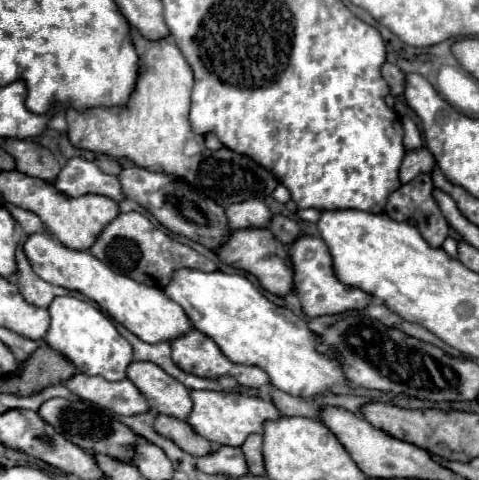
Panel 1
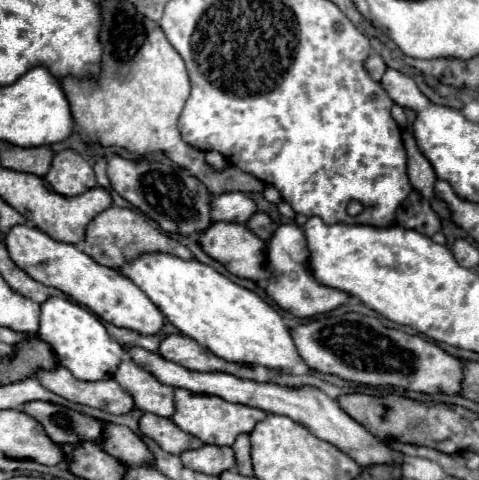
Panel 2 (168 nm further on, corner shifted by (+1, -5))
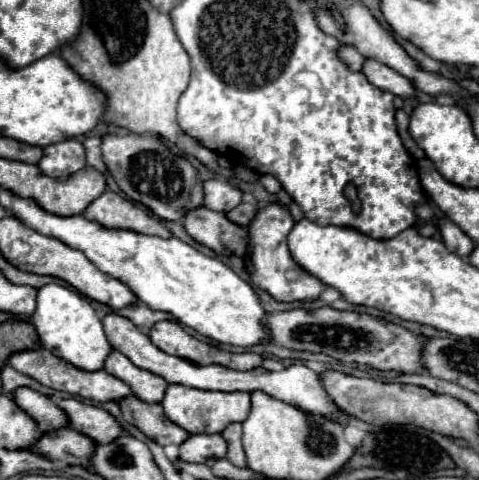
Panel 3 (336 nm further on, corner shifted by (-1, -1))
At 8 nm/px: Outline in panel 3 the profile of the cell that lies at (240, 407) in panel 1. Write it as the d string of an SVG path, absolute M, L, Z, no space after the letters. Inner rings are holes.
M170 384L160 404L166 416L190 434L220 434L228 424L244 422L246 416L250 414L248 392L210 392L210 390L196 390L182 384Z

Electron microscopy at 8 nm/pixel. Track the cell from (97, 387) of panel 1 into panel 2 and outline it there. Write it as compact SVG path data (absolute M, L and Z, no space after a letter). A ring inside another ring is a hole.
M56 366L54 370L40 368L36 370L34 376L46 390L70 402L100 408L110 414L124 414L134 408L132 396L124 392L120 384L116 384L114 378L98 380L98 382L84 382L84 380L76 380L64 366Z

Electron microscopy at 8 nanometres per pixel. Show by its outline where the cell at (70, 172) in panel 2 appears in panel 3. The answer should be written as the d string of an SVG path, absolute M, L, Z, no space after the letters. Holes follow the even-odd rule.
M70 138L44 148L40 170L56 180L66 180L86 166L86 150L82 142Z

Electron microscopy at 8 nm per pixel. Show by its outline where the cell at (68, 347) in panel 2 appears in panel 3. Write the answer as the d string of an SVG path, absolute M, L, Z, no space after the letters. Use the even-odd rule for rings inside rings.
M46 284L38 290L36 302L38 306L30 322L36 326L42 346L54 352L54 356L60 356L66 362L74 364L76 368L88 372L102 370L106 356L112 352L112 346L104 334L100 318L96 316L94 308L88 304L88 300L82 298L74 288L60 286L60 284Z

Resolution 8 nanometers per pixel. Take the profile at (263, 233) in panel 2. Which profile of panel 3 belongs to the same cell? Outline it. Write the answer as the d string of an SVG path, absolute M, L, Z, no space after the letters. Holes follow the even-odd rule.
M242 202L242 204L236 206L234 210L230 210L226 216L228 216L234 224L238 224L238 226L248 226L250 220L254 220L256 212L258 212L258 208L256 208L254 204L246 204L246 202Z

